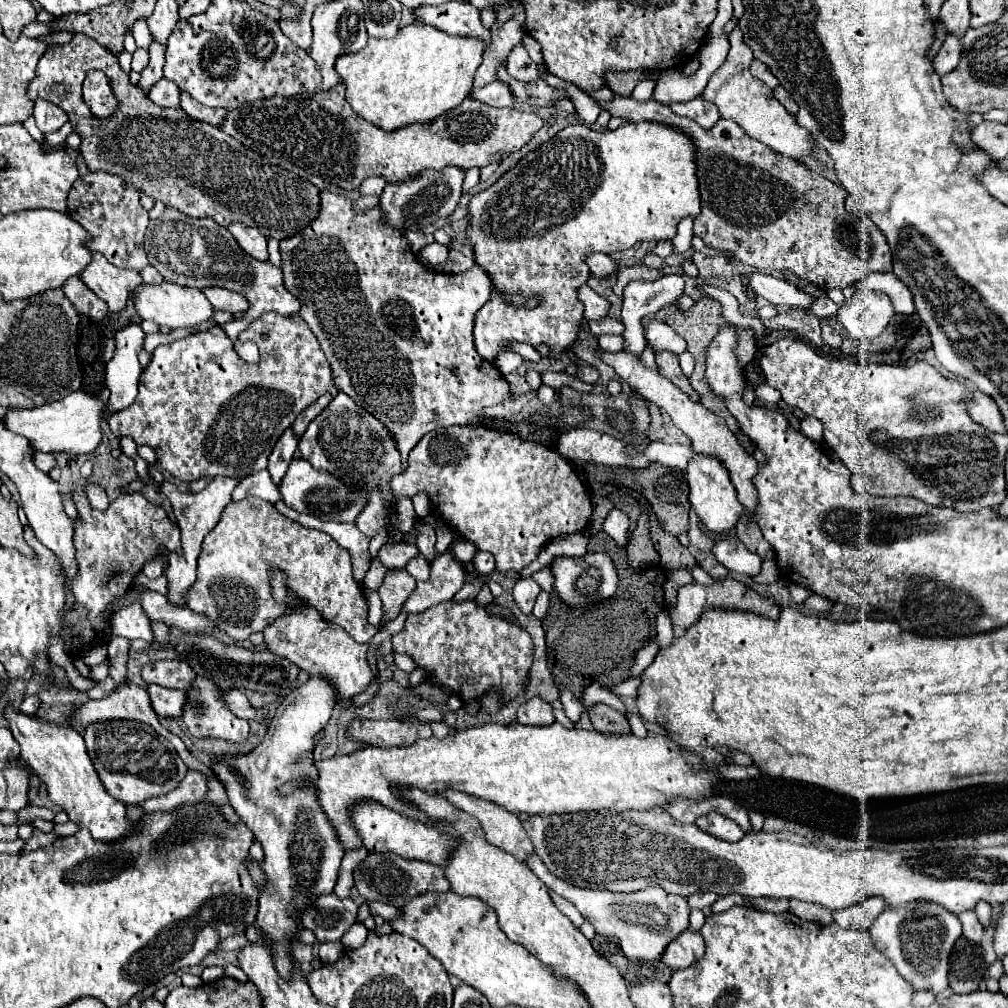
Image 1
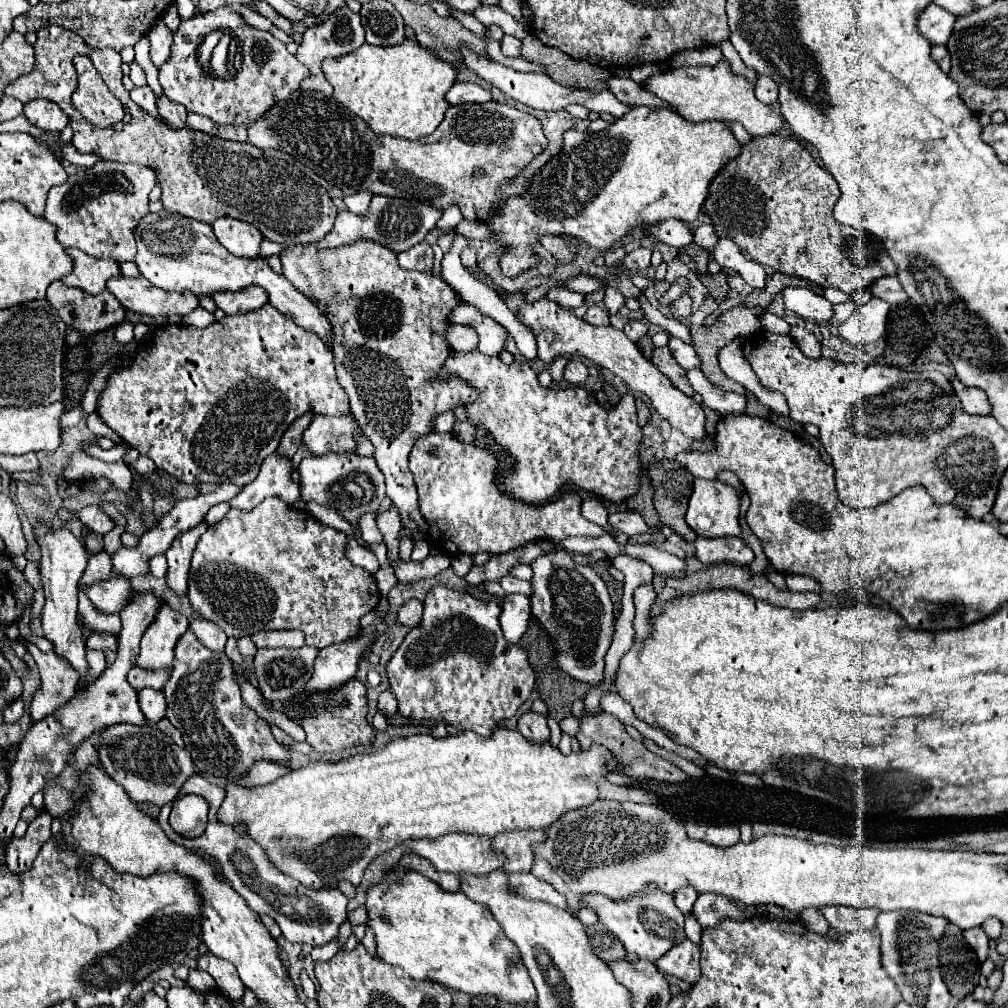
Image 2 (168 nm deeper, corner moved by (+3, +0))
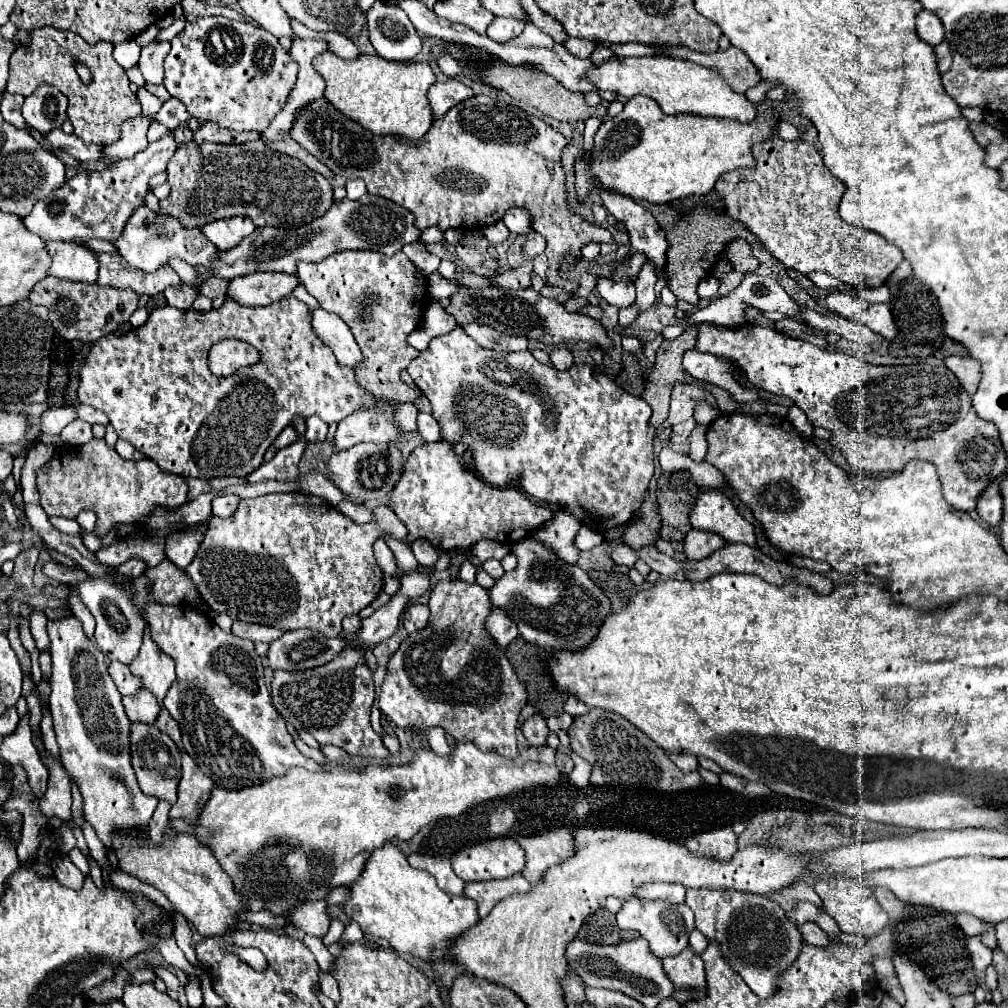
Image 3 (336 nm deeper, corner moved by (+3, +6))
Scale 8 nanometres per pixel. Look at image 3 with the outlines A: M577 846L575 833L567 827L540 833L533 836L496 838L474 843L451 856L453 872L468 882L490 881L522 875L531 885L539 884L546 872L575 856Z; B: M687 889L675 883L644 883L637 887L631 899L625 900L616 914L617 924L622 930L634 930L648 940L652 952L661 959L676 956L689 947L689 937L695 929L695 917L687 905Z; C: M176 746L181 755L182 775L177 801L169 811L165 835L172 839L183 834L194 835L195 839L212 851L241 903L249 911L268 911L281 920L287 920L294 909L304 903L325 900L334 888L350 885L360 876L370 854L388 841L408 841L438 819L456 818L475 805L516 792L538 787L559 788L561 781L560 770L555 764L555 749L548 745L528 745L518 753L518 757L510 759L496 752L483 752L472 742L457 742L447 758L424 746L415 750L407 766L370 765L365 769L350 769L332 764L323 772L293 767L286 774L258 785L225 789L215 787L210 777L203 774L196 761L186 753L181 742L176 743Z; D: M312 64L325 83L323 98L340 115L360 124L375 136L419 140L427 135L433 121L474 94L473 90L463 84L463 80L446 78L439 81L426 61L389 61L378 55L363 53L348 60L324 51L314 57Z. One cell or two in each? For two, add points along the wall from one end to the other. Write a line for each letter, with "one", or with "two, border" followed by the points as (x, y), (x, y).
A: two, border (514, 838), (525, 852), (525, 865), (520, 872), (521, 874)
B: two, border (631, 898), (666, 900), (684, 905)
C: two, border (214, 787), (209, 791), (195, 820), (190, 822), (182, 818), (169, 819)
D: two, border (438, 80), (426, 93), (433, 120)

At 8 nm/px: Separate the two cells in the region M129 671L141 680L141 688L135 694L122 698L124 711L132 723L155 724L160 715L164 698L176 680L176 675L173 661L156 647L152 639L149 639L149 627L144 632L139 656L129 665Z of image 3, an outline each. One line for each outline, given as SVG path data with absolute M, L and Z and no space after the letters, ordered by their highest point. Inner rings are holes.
M149 627L144 632L139 656L129 665L129 671L141 680L141 688L152 692L158 703L163 705L168 689L176 680L175 667L168 655L161 652L153 640L149 639Z
M140 688L135 694L122 698L124 711L132 723L155 724L161 707L152 692Z

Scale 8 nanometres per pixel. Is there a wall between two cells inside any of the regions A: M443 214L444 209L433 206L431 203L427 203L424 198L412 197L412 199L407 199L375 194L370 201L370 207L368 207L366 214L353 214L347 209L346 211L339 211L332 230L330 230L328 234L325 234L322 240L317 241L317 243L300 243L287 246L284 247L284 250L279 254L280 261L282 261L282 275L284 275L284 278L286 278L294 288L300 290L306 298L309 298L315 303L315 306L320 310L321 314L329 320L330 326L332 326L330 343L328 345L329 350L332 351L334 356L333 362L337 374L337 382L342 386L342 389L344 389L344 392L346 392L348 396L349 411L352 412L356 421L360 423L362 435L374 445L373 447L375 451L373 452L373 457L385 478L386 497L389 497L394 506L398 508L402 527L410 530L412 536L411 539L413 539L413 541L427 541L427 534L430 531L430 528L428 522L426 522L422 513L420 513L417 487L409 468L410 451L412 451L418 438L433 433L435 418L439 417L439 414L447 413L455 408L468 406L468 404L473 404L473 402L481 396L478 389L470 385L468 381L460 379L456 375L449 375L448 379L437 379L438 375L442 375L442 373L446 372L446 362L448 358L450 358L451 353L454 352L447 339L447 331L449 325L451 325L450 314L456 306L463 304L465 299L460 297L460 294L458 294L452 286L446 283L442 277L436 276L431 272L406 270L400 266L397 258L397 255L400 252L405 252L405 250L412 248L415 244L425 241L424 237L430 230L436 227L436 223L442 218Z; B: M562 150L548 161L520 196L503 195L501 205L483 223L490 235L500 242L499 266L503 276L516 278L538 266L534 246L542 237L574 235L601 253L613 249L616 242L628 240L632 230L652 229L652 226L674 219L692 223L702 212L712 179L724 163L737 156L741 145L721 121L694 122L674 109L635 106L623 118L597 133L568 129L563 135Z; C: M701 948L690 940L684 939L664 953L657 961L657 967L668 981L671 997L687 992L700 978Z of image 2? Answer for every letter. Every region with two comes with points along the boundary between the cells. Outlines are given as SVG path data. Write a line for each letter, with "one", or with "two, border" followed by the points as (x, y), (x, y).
A: two, border (316, 243), (317, 246), (326, 248), (350, 243), (358, 238), (372, 239), (397, 254)
B: one
C: two, border (665, 975), (677, 976), (691, 985)

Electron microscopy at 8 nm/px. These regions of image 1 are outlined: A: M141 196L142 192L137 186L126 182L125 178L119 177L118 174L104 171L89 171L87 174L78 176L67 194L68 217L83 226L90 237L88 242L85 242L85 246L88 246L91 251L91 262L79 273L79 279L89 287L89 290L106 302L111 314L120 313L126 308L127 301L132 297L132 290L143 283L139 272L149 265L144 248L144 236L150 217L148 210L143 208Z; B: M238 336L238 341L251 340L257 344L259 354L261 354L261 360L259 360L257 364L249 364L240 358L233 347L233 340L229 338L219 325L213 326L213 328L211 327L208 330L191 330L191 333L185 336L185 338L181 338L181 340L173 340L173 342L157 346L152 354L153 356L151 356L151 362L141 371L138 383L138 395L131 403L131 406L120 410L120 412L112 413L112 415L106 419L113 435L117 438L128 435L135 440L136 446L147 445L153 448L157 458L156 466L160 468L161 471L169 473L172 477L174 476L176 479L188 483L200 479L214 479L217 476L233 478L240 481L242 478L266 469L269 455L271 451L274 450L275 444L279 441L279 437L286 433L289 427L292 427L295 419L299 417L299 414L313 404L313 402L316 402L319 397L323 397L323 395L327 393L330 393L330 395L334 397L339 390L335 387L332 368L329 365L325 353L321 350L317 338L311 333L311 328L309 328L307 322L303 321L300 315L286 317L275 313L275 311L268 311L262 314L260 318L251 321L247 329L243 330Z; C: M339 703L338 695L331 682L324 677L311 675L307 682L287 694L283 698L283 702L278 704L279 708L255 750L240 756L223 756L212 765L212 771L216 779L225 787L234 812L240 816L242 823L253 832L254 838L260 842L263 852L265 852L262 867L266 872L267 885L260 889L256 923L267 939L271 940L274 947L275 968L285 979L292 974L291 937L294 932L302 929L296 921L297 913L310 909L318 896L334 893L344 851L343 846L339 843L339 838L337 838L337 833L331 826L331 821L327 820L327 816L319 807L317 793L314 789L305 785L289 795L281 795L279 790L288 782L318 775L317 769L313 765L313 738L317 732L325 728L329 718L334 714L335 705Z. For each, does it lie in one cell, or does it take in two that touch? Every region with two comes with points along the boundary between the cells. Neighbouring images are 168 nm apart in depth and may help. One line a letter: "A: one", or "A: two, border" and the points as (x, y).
A: two, border (91, 251), (102, 253), (119, 268), (135, 269), (138, 272)
B: one
C: one

